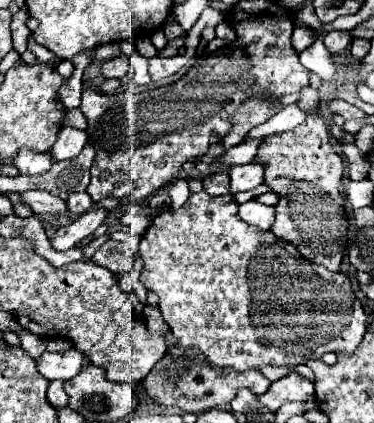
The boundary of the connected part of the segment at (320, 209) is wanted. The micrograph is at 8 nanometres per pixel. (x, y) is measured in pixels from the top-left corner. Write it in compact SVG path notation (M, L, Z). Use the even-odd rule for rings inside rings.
M312 113L296 129L266 137L254 163L266 167L264 183L280 195L272 233L290 241L308 261L320 263L328 271L338 271L346 249L346 213L340 193L344 161L336 153L326 119Z

